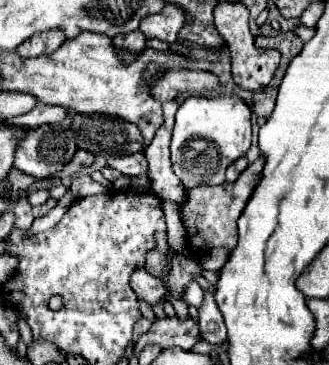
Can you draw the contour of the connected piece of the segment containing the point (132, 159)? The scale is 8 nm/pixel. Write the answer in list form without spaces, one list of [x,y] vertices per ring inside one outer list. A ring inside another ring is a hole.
[[[136,153],[136,155],[128,155],[124,159],[108,159],[108,165],[118,169],[124,175],[146,175],[148,177],[148,161],[144,157],[144,153]]]

